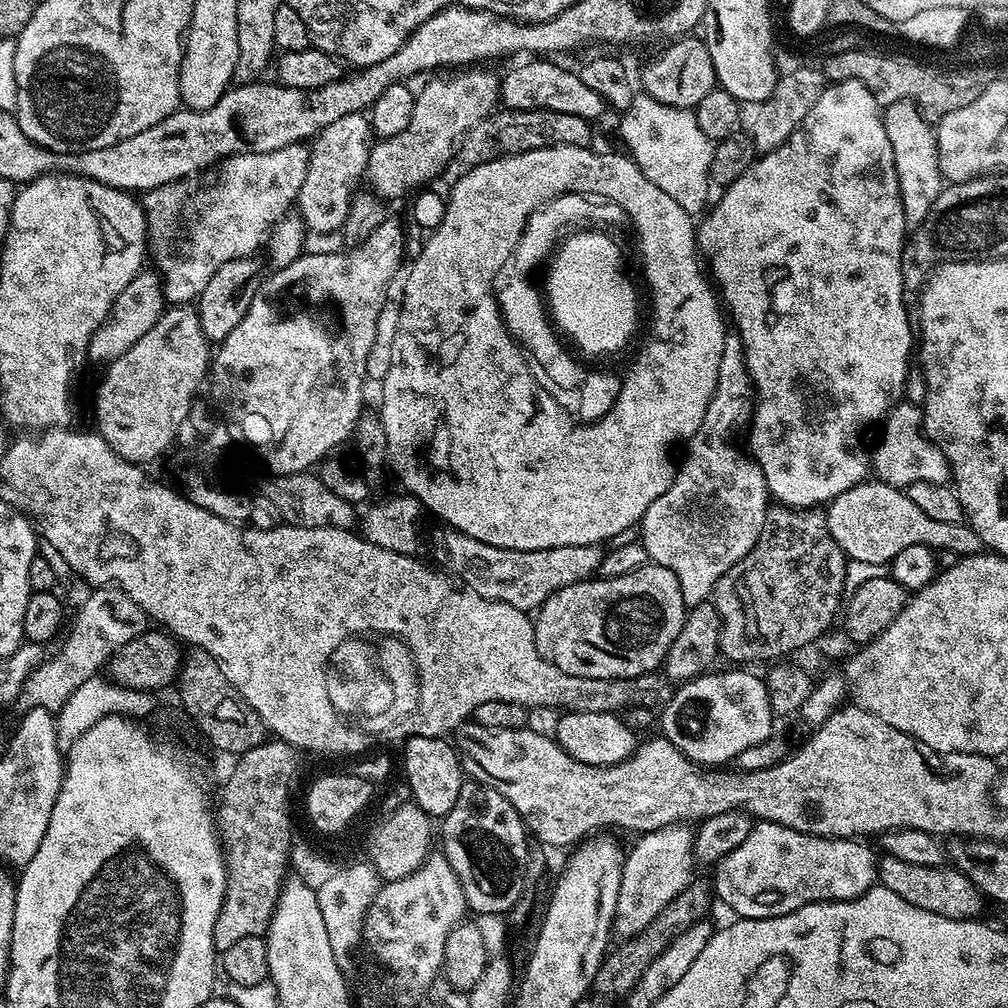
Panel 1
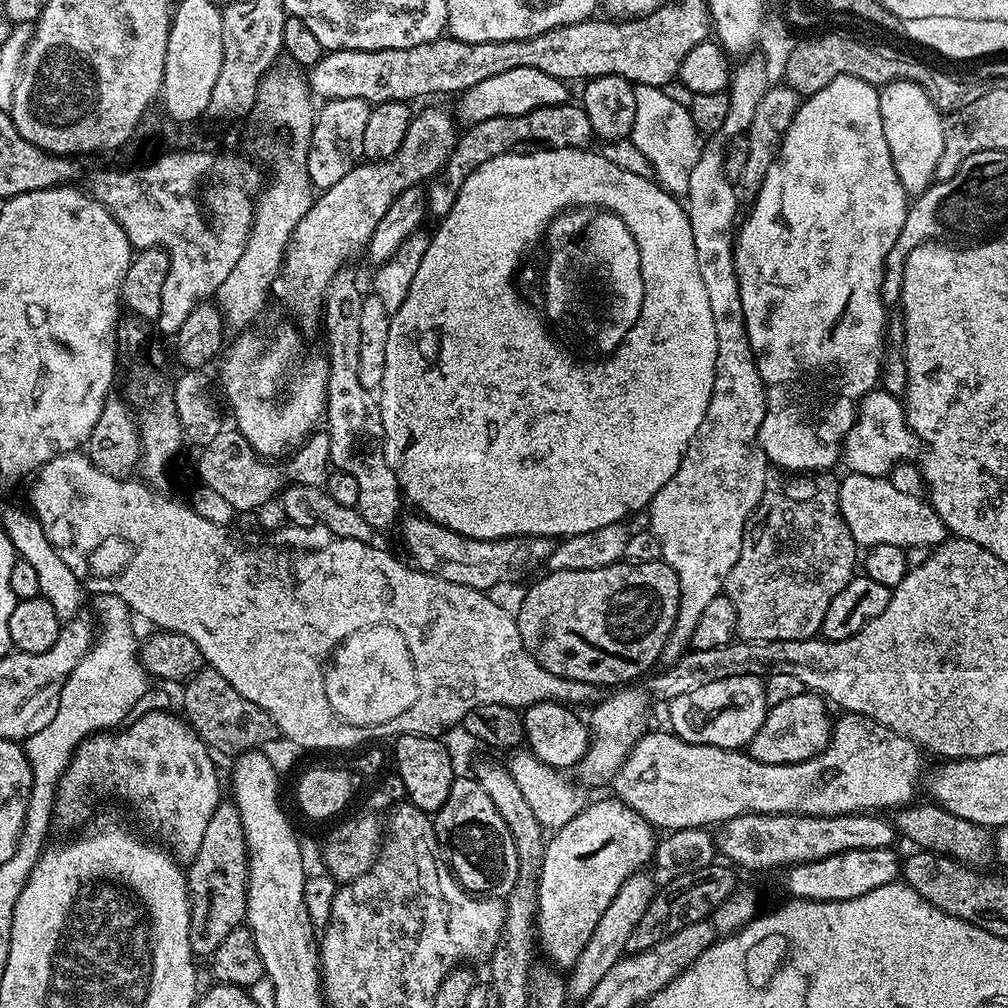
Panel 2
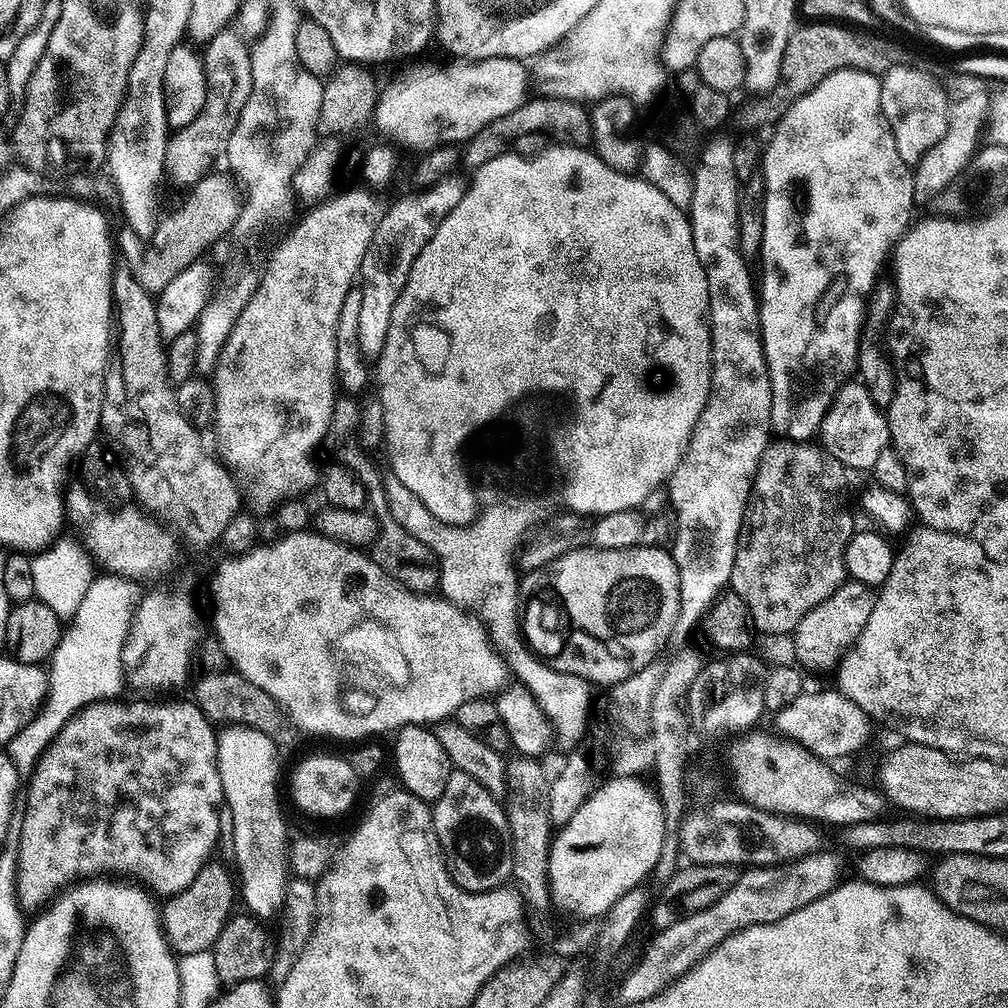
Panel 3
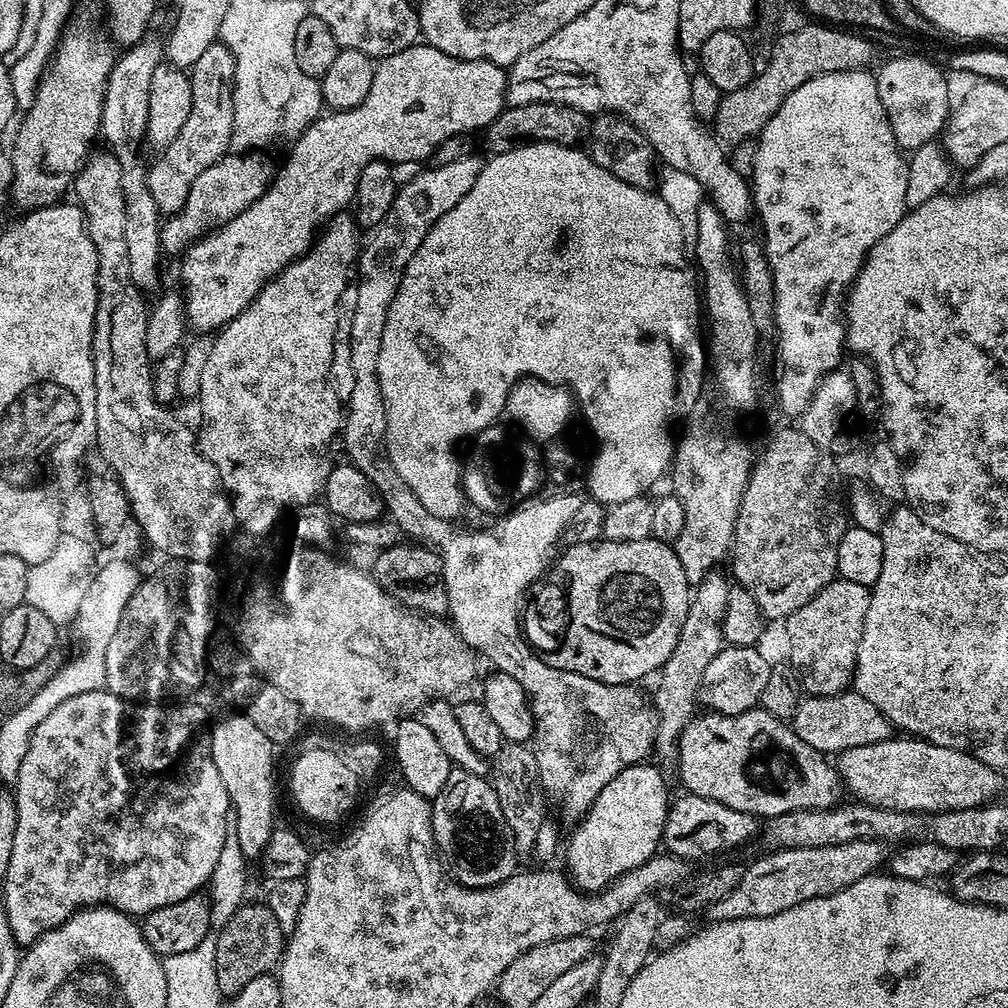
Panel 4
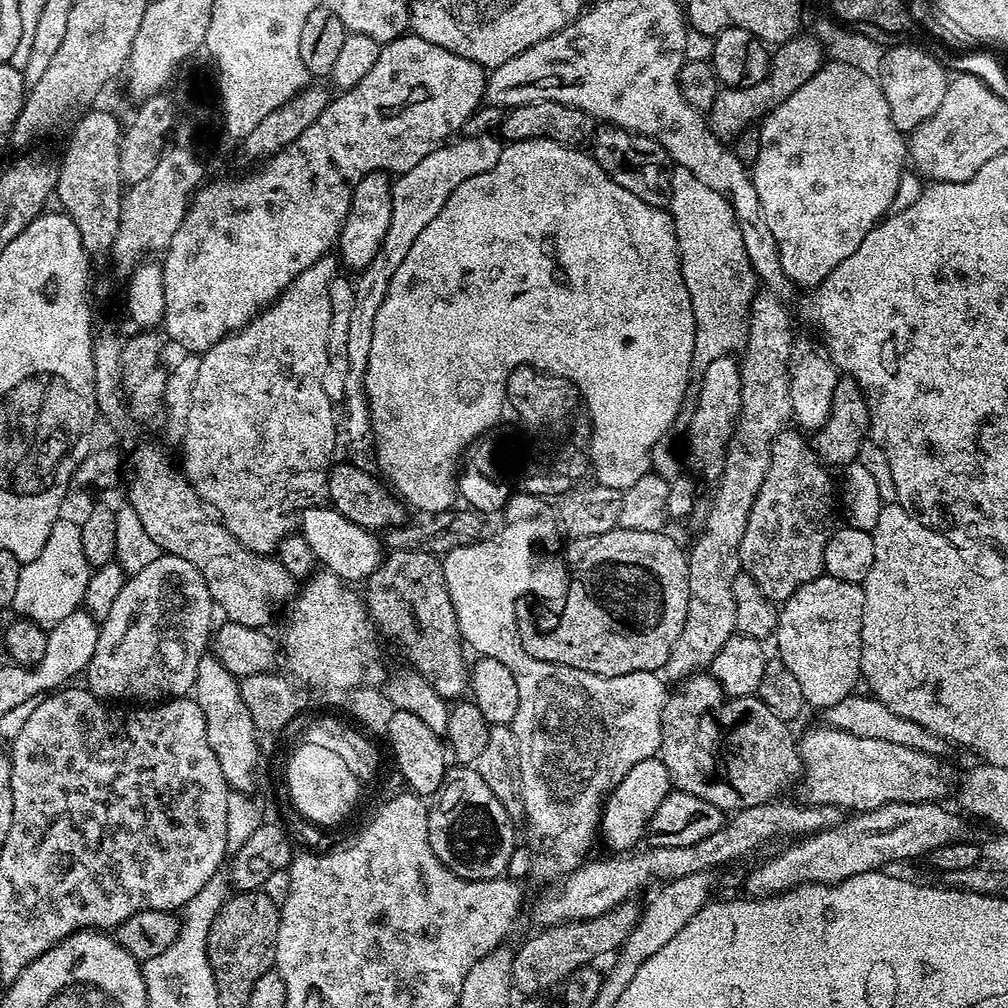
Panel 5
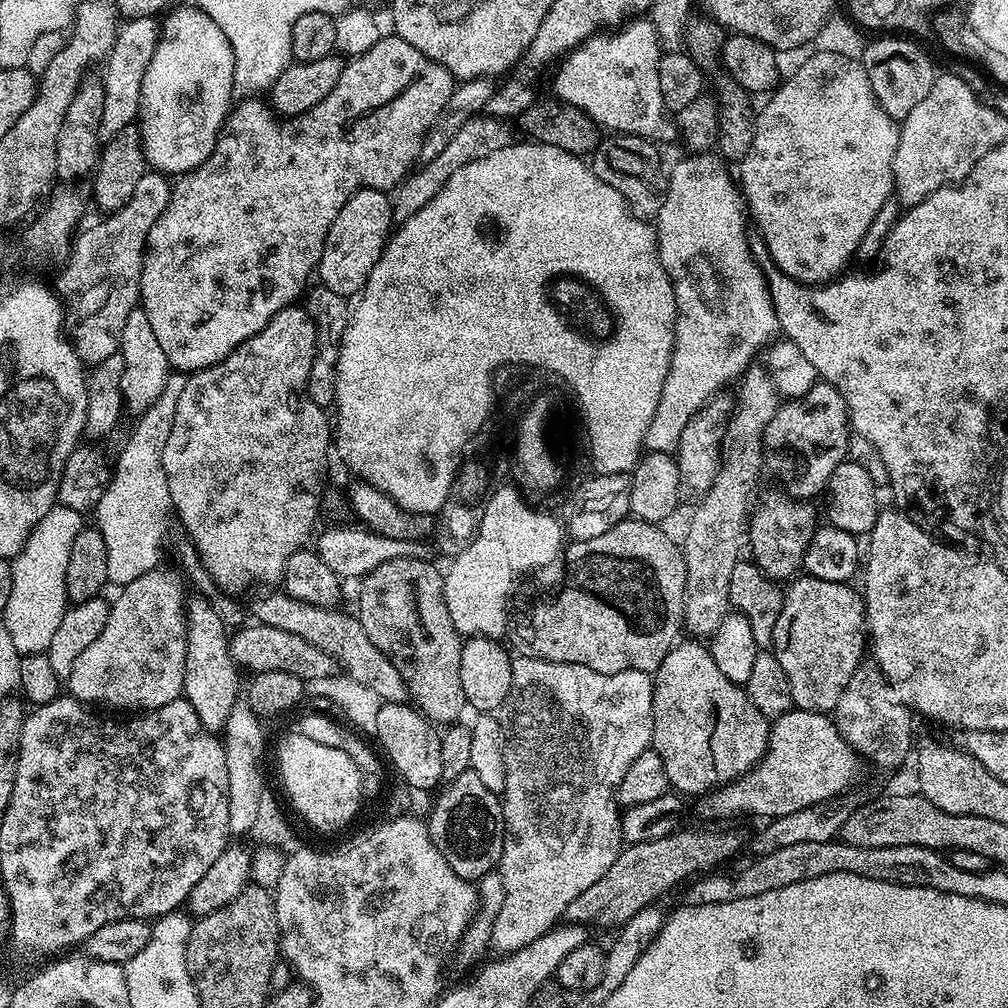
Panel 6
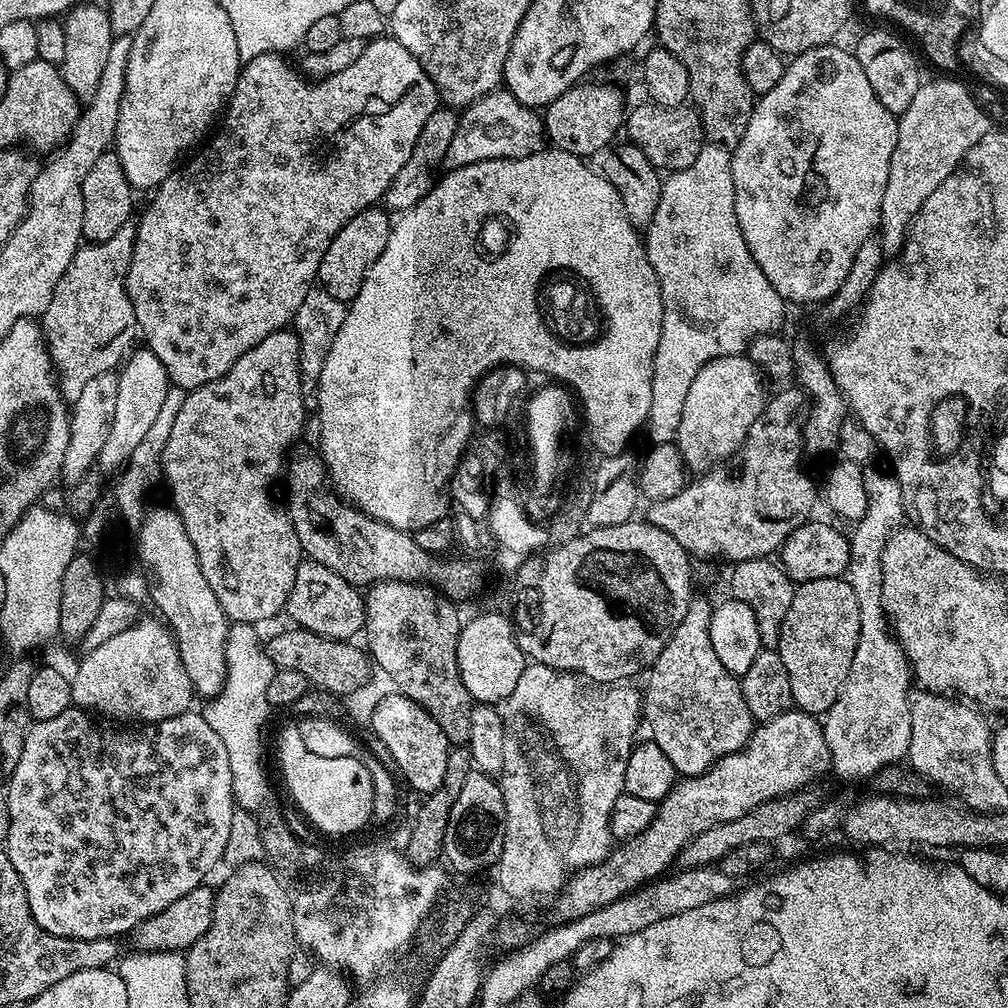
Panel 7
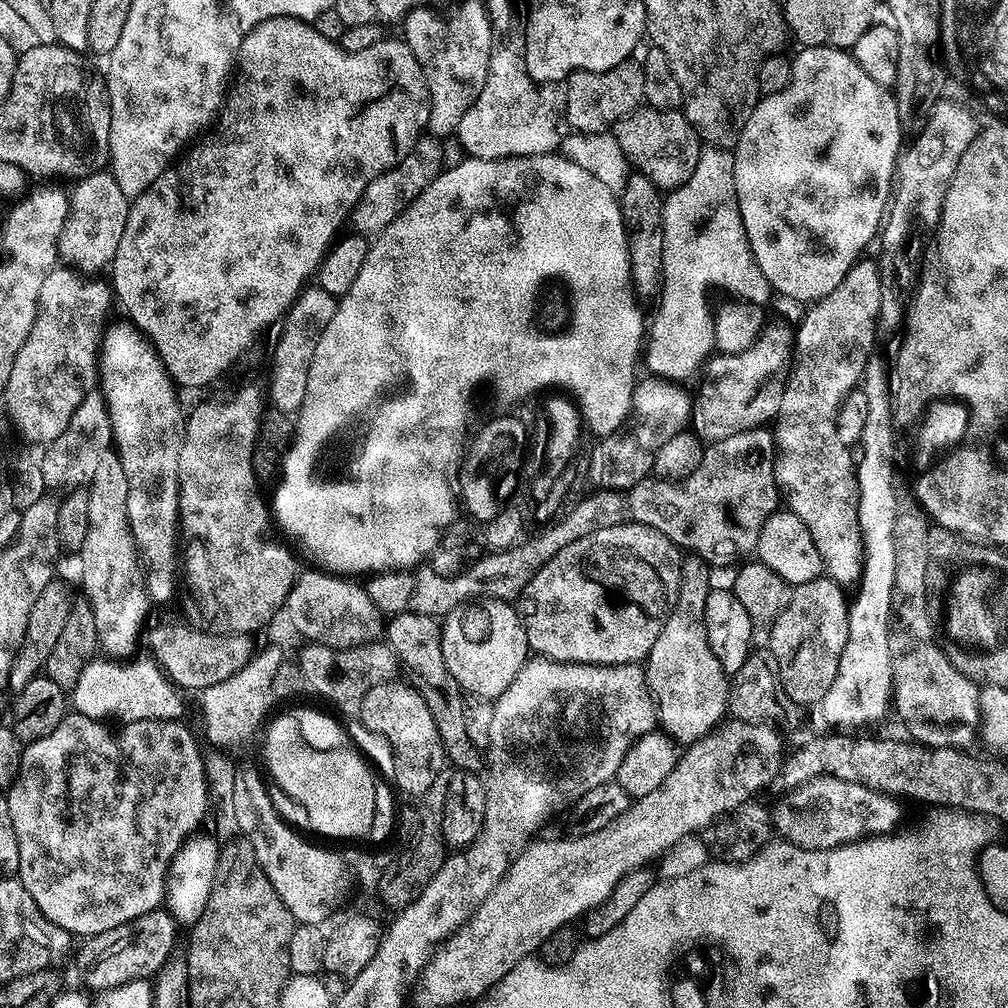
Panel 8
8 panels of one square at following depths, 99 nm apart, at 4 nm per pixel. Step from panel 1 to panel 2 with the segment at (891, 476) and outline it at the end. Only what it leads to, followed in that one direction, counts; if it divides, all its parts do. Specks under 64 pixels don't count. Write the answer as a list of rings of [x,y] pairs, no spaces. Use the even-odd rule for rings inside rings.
[[[883,390],[868,392],[856,409],[856,421],[853,422],[852,429],[844,437],[843,467],[848,467],[849,473],[887,477],[894,470],[894,466],[915,461],[921,452],[922,445],[908,425],[901,397]]]

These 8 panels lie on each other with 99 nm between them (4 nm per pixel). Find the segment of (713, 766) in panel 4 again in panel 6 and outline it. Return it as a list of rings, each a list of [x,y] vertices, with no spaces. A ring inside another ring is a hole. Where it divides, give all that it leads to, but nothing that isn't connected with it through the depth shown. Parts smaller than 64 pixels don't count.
[[[692,638],[681,639],[672,645],[666,658],[662,658],[656,667],[652,682],[651,747],[658,758],[662,758],[662,766],[666,766],[666,778],[677,793],[699,798],[730,780],[746,775],[764,757],[768,748],[769,727],[769,717],[763,716],[758,706],[750,702],[747,691],[741,685],[730,682],[730,678],[718,670],[712,649],[707,643]]]

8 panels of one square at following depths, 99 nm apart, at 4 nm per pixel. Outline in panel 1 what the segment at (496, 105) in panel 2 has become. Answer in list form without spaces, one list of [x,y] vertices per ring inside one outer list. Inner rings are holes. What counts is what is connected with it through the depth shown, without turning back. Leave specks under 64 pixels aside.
[[[532,58],[529,64],[520,64],[517,68],[512,68],[508,73],[502,76],[502,104],[505,108],[514,110],[558,110],[558,114],[578,114],[578,118],[596,122],[603,112],[606,112],[604,99],[590,90],[586,82],[575,71],[563,68],[560,64],[551,64],[548,58]]]

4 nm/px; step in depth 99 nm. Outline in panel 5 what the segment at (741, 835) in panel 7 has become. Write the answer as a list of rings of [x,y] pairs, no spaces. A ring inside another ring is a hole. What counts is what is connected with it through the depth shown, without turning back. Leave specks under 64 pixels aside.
[[[629,902],[626,904],[619,904],[618,907],[612,908],[607,912],[606,914],[602,914],[598,918],[590,918],[589,920],[575,920],[574,922],[570,922],[569,924],[554,924],[548,927],[545,927],[543,930],[540,930],[540,933],[537,934],[537,936],[532,936],[529,938],[528,941],[525,942],[524,945],[521,946],[519,949],[518,947],[515,949],[514,955],[512,957],[512,987],[515,989],[515,991],[518,993],[522,993],[525,997],[532,998],[535,997],[537,994],[542,994],[538,992],[544,992],[547,990],[547,988],[552,988],[557,985],[559,985],[561,982],[568,979],[568,976],[571,975],[572,972],[578,970],[580,967],[584,967],[586,965],[591,965],[593,962],[596,962],[596,959],[599,958],[599,956],[604,956],[609,952],[609,954],[615,953],[617,949],[620,947],[620,945],[623,943],[624,939],[627,938],[627,936],[630,934],[632,930],[634,930],[636,926],[637,920],[640,919],[640,913],[642,911],[641,905],[638,903],[636,905],[636,902]]]

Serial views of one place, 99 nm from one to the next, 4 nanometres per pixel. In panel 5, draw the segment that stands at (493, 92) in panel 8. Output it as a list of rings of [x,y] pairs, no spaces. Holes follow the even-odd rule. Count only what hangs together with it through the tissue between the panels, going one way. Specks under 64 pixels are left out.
[[[485,134],[476,138],[456,138],[440,145],[438,150],[426,154],[418,166],[399,173],[392,180],[392,209],[390,210],[390,230],[386,230],[386,238],[382,238],[382,246],[370,262],[359,273],[360,281],[355,281],[356,305],[350,314],[350,330],[346,333],[346,350],[348,351],[348,373],[346,374],[346,390],[342,407],[348,415],[342,428],[348,431],[347,459],[357,464],[362,470],[372,472],[377,467],[374,447],[374,412],[368,409],[368,396],[364,393],[364,380],[368,371],[370,358],[370,342],[374,338],[374,318],[378,314],[378,306],[386,298],[390,290],[390,278],[394,278],[394,270],[406,258],[410,246],[414,246],[414,238],[430,226],[430,221],[438,216],[438,210],[446,206],[450,194],[466,182],[466,178],[474,178],[474,174],[482,174],[498,162],[501,141],[495,135]]]

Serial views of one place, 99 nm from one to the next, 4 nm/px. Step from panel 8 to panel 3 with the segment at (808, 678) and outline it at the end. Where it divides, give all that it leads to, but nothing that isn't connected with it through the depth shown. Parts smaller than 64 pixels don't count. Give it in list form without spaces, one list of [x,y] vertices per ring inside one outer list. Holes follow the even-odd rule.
[[[849,579],[841,588],[834,590],[834,594],[826,598],[826,602],[818,602],[818,606],[814,606],[814,610],[810,610],[806,618],[802,618],[794,633],[795,659],[801,660],[799,663],[805,669],[828,667],[831,669],[862,634],[874,610],[875,601],[873,589],[867,584]]]

